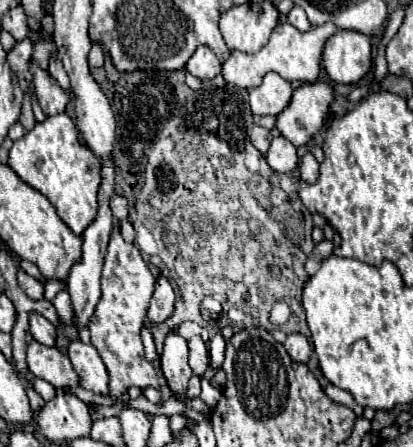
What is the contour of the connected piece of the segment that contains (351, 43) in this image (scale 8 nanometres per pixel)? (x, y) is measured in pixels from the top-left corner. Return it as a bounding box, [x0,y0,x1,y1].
[322,30,372,84]

